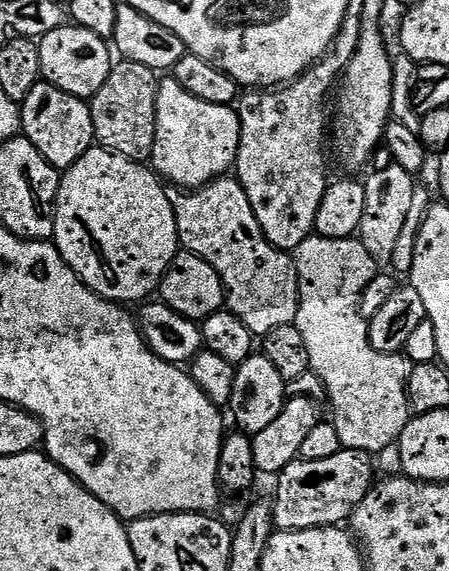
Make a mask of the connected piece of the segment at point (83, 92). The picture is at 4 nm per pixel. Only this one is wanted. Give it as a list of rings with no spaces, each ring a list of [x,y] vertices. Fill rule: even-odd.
[[[67,22],[62,27],[52,30],[52,34],[44,34],[42,39],[37,41],[37,46],[41,79],[45,83],[85,101],[94,97],[100,86],[104,86],[112,67],[112,48],[107,41],[96,38],[92,30],[84,30],[79,24]]]

